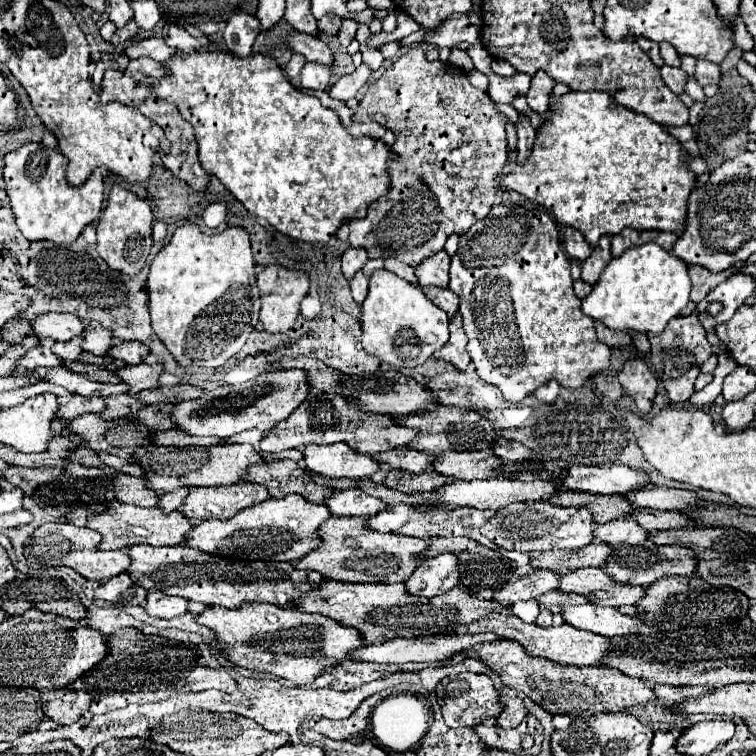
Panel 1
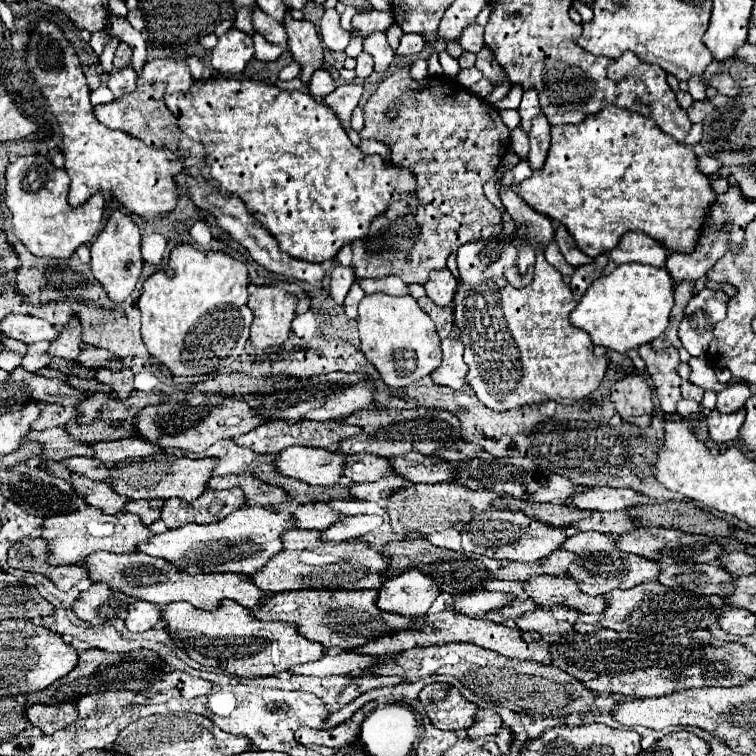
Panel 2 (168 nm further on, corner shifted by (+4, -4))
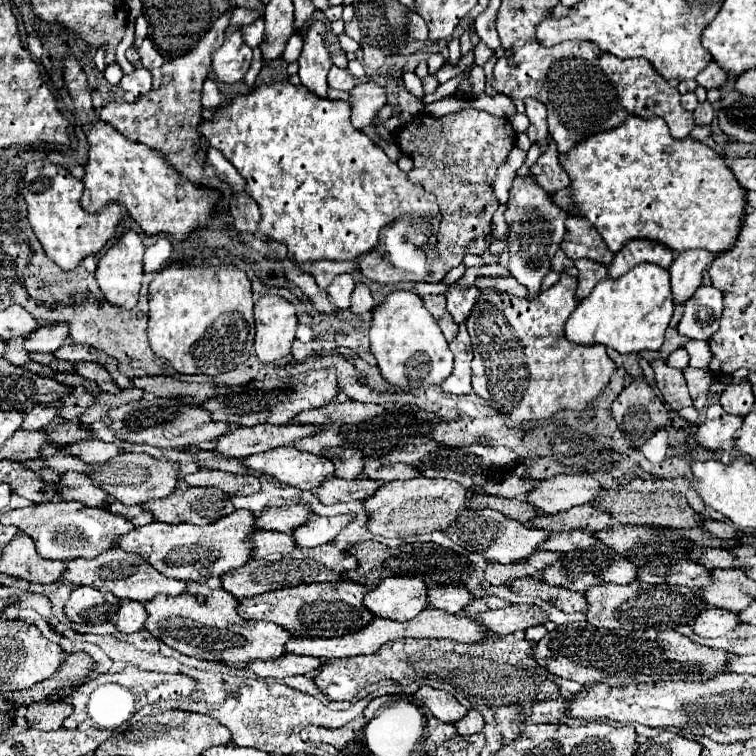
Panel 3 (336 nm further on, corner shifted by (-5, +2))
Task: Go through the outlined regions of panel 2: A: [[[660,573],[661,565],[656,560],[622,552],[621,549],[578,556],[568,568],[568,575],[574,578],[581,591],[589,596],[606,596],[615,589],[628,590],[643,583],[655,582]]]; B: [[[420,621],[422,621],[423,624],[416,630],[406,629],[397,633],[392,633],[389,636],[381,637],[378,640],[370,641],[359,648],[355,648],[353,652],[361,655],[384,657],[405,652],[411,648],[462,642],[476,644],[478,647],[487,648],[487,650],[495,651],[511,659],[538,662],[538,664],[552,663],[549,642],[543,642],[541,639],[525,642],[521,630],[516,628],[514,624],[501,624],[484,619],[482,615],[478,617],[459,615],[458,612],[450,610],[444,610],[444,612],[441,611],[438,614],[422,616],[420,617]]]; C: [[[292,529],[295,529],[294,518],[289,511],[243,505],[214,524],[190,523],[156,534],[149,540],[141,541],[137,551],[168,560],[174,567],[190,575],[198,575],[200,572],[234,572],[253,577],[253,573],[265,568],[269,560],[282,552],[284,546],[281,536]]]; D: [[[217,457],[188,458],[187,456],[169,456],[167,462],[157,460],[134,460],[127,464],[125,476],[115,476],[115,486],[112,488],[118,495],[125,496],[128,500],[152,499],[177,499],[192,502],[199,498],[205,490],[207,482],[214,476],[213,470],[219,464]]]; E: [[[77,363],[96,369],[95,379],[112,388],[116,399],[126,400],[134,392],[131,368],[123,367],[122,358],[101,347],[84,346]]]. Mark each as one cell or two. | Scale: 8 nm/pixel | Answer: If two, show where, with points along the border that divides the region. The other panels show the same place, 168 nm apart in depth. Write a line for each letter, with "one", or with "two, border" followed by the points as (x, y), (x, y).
A: one
B: one
C: one
D: one
E: two, border (123, 368), (113, 370), (108, 367), (99, 367), (96, 369)

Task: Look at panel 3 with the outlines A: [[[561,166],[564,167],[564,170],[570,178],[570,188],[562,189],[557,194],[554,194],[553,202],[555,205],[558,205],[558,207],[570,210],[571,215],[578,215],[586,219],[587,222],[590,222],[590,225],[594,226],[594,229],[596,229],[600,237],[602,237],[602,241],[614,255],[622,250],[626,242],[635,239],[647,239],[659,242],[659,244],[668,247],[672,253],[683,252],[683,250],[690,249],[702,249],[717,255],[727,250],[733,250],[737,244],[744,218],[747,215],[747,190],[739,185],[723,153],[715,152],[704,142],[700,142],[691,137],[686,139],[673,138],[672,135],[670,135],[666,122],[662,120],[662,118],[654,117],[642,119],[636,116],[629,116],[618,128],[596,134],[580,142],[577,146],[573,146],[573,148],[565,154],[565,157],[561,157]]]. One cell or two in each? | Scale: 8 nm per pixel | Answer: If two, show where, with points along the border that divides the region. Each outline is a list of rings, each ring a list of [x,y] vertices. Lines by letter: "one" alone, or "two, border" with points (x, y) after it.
A: one

